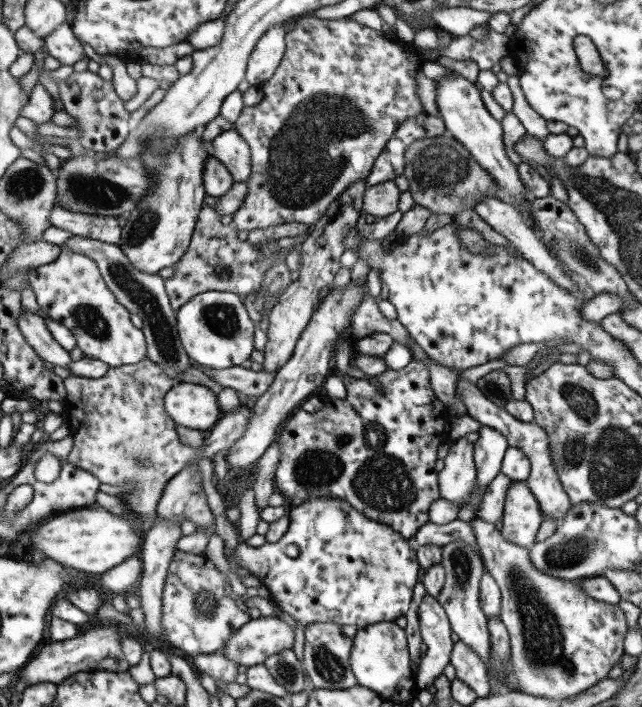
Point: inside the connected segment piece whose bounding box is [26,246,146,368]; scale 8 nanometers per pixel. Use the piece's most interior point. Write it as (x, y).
(69, 289)

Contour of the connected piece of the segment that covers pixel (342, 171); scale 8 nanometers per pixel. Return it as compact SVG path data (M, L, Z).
M307 16L295 20L294 28L289 33L284 34L284 42L284 54L277 69L269 79L259 84L262 92L261 100L255 106L244 106L238 118L232 124L234 130L247 142L251 159L249 178L245 181L247 194L245 194L241 206L231 216L235 230L249 232L255 228L267 229L285 222L300 222L301 224L312 225L320 216L323 216L327 206L347 186L351 186L355 180L364 179L369 174L375 158L385 148L385 144L389 142L395 130L405 120L415 119L417 114L424 112L415 90L417 90L417 75L422 72L421 64L425 61L425 58L417 52L413 53L414 58L410 57L410 54L403 50L398 42L386 40L384 36L380 36L379 32L361 26L361 24L357 24L347 17L345 19L326 20Z

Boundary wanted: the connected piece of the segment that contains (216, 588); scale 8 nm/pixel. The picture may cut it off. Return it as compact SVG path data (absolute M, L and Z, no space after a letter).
M175 552L169 561L162 588L161 633L167 642L192 658L219 651L237 628L249 622L249 606L225 596L227 577L205 553Z

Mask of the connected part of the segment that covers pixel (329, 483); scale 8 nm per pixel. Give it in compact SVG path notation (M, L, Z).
M411 359L411 362L403 368L393 370L387 369L381 374L377 374L374 379L379 383L381 387L381 393L378 393L375 388L369 383L367 378L358 378L347 375L341 375L341 382L345 387L346 393L343 399L338 398L326 398L322 397L322 408L314 413L307 413L303 409L299 408L290 418L287 420L284 428L279 428L277 432L276 440L279 441L279 463L277 464L276 472L274 473L274 491L279 492L283 497L289 498L289 502L298 505L299 503L308 502L313 498L324 497L327 499L343 500L347 505L350 505L351 509L359 512L368 520L373 520L381 524L394 529L399 532L399 535L403 539L410 539L413 542L415 534L422 528L424 524L429 523L428 511L430 505L440 499L438 494L438 483L436 480L436 473L434 471L434 463L436 458L437 447L441 443L450 441L453 437L450 429L452 419L449 417L445 406L441 401L435 398L431 384L429 384L429 372L425 364L417 362L417 360Z

